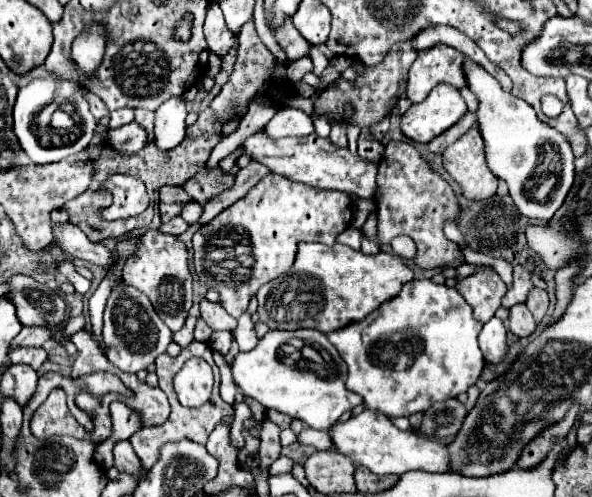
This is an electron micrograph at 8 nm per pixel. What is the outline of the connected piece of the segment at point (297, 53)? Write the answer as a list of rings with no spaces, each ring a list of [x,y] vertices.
[[[287,20],[281,28],[275,28],[273,34],[279,40],[279,44],[285,50],[289,60],[299,60],[309,54],[311,44],[297,32],[297,28],[291,24],[291,20]]]

